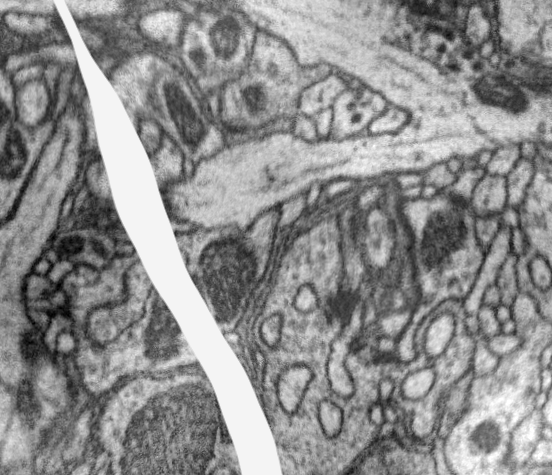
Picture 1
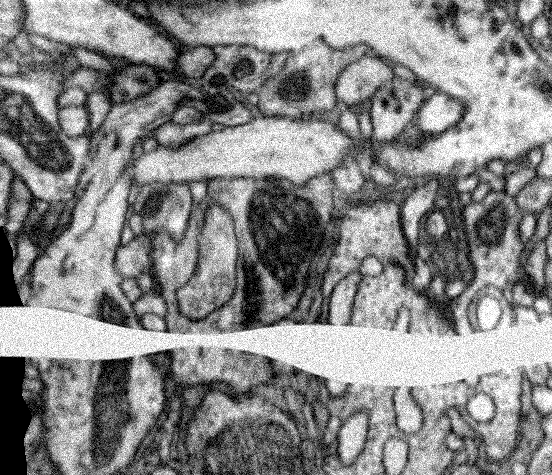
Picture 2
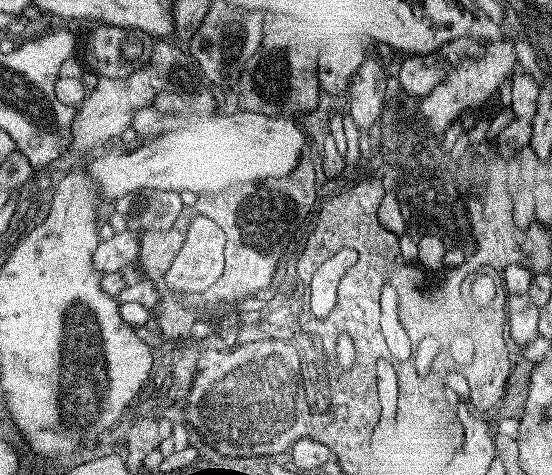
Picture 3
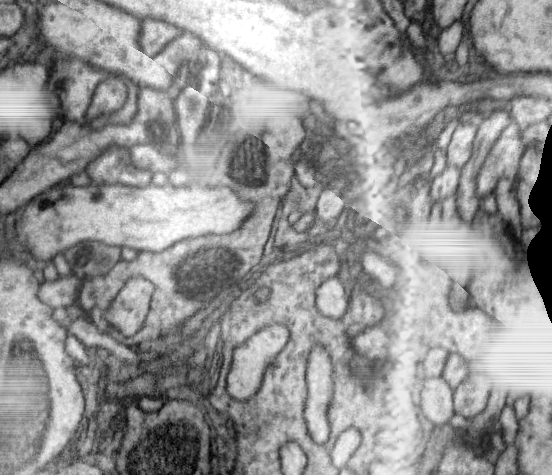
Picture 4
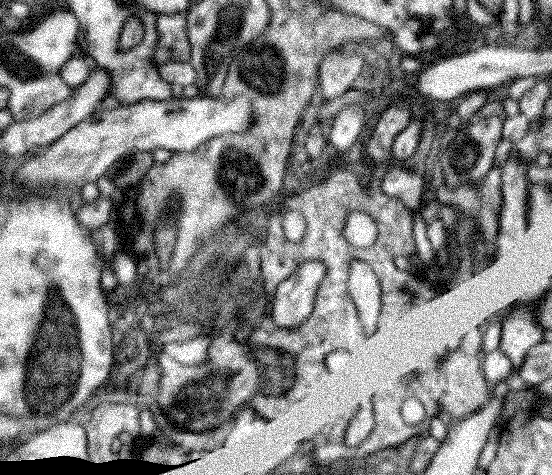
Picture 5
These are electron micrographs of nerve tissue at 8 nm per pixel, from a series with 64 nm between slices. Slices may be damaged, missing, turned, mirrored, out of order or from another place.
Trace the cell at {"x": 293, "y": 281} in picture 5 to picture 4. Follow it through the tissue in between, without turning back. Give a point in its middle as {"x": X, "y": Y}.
{"x": 248, "y": 365}

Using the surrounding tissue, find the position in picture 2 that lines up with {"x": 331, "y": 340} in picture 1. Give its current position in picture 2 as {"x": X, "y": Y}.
{"x": 396, "y": 303}

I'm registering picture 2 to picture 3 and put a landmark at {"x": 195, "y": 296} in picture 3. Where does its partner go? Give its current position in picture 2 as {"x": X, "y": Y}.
{"x": 209, "y": 314}

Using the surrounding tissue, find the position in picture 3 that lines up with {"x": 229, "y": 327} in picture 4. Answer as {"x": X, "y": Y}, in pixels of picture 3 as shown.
{"x": 303, "y": 262}

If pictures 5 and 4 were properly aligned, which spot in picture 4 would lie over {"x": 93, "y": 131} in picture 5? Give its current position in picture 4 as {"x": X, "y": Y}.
{"x": 55, "y": 206}

